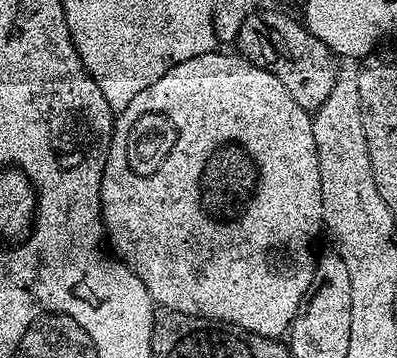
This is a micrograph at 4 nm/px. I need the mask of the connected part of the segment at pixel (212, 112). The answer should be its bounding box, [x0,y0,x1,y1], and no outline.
[98,50,323,338]

